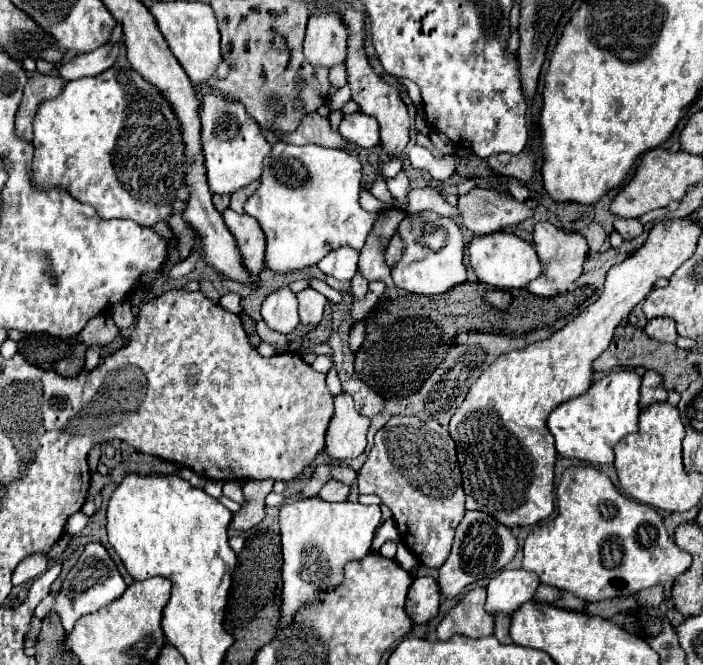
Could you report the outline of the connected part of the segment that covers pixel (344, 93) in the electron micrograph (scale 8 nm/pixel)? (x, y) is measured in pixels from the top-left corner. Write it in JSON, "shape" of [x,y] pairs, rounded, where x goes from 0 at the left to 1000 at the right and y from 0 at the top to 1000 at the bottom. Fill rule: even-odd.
{"shape":[[[489,128],[486,134],[475,137],[475,143],[469,143],[469,149],[467,149],[467,161],[469,161],[469,164],[486,164],[495,152],[498,152],[498,131]]]}

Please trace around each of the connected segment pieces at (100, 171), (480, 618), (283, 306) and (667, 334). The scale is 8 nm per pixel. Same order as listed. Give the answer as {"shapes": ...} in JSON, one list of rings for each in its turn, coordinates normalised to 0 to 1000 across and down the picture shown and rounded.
{"shapes":[[[[156,101],[148,110],[137,113],[137,116],[117,116],[108,122],[100,122],[91,137],[71,152],[63,152],[48,176],[48,242],[46,242],[46,257],[48,257],[48,275],[57,284],[71,284],[71,281],[88,281],[97,284],[97,290],[111,299],[114,305],[125,305],[131,308],[142,326],[148,329],[188,329],[199,338],[222,338],[225,332],[236,332],[245,323],[245,305],[250,302],[250,287],[262,278],[262,212],[259,212],[259,197],[256,197],[256,185],[248,173],[245,158],[233,149],[233,143],[216,128],[211,125],[202,113],[196,113],[191,104],[176,104],[176,101]]],[[[677,883],[660,895],[660,901],[626,934],[620,952],[626,964],[637,964],[643,955],[660,955],[669,961],[694,958],[703,952],[703,925],[688,916],[691,886]]],[[[411,429],[388,438],[373,456],[373,477],[384,495],[410,504],[427,486],[421,444]]],[[[927,480],[922,483],[919,495],[916,495],[927,510],[933,513],[950,513],[950,516],[962,516],[964,510],[964,498],[962,498],[962,486],[956,480]]]]}

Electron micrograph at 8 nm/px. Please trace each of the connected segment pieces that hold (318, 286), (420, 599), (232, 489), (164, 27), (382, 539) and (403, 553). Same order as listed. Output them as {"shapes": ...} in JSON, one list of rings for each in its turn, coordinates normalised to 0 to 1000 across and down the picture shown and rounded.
{"shapes":[[[[441,420],[441,429],[444,429],[450,438],[455,438],[458,444],[464,444],[464,450],[467,450],[469,456],[475,456],[475,459],[486,456],[486,450],[489,450],[481,438],[475,438],[472,432],[467,432],[464,426],[458,426],[458,423],[452,423],[452,420]]],[[[592,868],[578,901],[578,919],[589,937],[606,937],[623,925],[626,886],[615,868]]],[[[321,723],[316,734],[316,743],[331,753],[344,758],[349,753],[344,732],[340,723]]],[[[222,2],[213,8],[213,20],[270,122],[279,128],[290,125],[307,107],[307,95],[313,95],[313,50],[302,11],[282,2]]],[[[552,780],[538,794],[529,814],[528,827],[538,830],[549,814],[559,812],[566,815],[570,812],[569,808],[570,805],[563,788],[560,788],[560,780]]],[[[569,817],[566,820],[566,832],[563,832],[563,844],[569,847],[569,853],[575,856],[575,859],[580,859],[580,862],[586,862],[592,853],[595,853],[595,838],[575,820],[575,817]]]]}

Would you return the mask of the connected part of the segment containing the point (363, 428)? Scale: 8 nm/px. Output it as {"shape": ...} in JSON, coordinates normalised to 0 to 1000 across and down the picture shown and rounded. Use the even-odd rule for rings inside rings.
{"shape":[[[484,591],[475,600],[475,609],[475,627],[464,654],[464,681],[472,690],[501,690],[515,684],[526,630],[504,615],[504,603],[495,591]]]}

